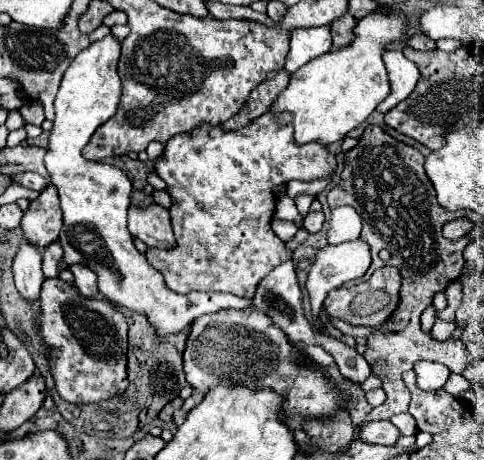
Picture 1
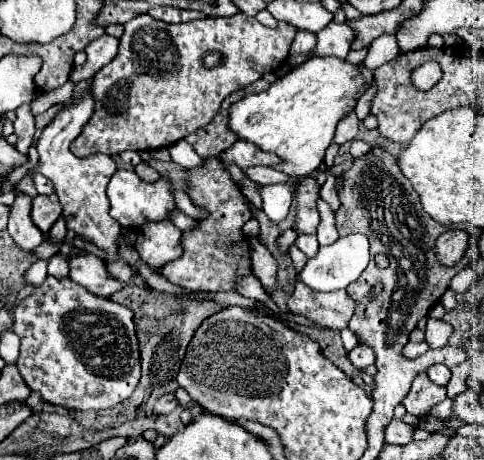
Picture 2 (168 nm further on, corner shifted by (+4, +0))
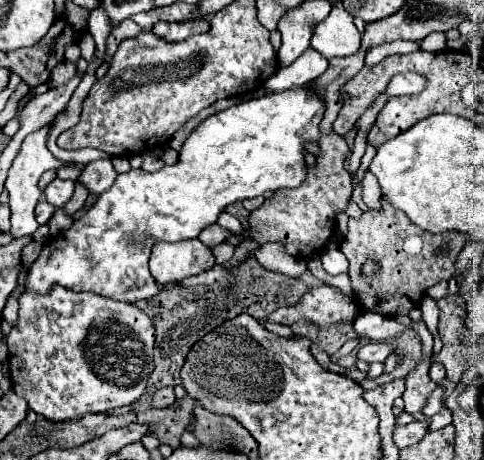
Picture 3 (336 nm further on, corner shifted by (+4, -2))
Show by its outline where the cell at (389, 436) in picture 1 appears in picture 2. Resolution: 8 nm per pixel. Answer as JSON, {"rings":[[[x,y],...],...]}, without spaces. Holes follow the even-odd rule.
{"rings":[[[391,420],[385,428],[385,442],[387,444],[409,444],[413,440],[415,426],[405,424],[403,420]]]}

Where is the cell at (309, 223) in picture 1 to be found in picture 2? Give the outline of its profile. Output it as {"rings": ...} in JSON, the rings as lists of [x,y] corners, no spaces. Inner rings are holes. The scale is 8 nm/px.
{"rings":[[[301,234],[301,236],[295,240],[295,246],[299,246],[301,250],[305,250],[305,256],[307,256],[307,258],[315,256],[315,252],[319,250],[317,238],[315,238],[313,234]]]}

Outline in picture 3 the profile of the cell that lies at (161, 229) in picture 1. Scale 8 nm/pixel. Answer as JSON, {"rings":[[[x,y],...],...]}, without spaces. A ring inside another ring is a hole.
{"rings":[[[181,240],[175,244],[155,242],[149,258],[151,276],[161,286],[209,270],[213,264],[213,252],[199,240]]]}

